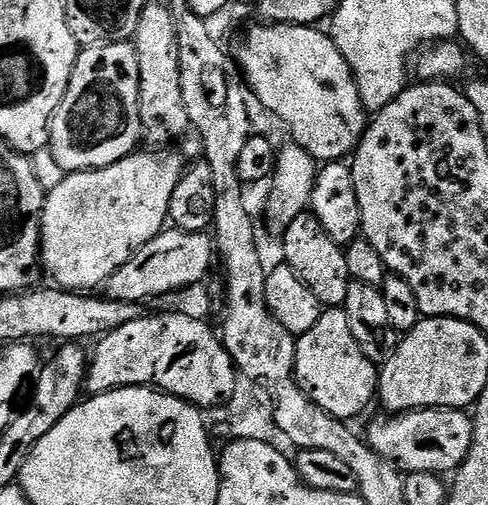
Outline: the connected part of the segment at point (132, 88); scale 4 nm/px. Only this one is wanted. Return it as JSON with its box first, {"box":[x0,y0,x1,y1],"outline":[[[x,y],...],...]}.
{"box":[48,42,143,173],"outline":[[[132,42],[127,43],[101,43],[98,47],[86,47],[78,54],[75,61],[75,69],[71,73],[71,81],[67,85],[67,93],[59,105],[59,109],[53,115],[53,122],[49,125],[49,146],[48,150],[52,151],[55,161],[66,173],[74,171],[95,171],[99,167],[115,165],[121,159],[127,158],[128,155],[134,154],[138,150],[137,142],[142,142],[143,132],[141,130],[141,118],[139,117],[139,61],[133,48]]]}

